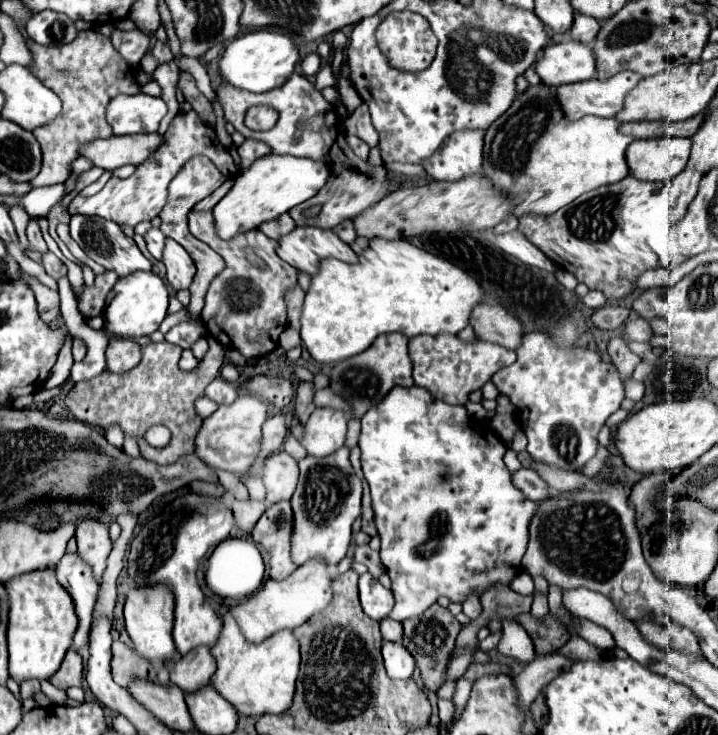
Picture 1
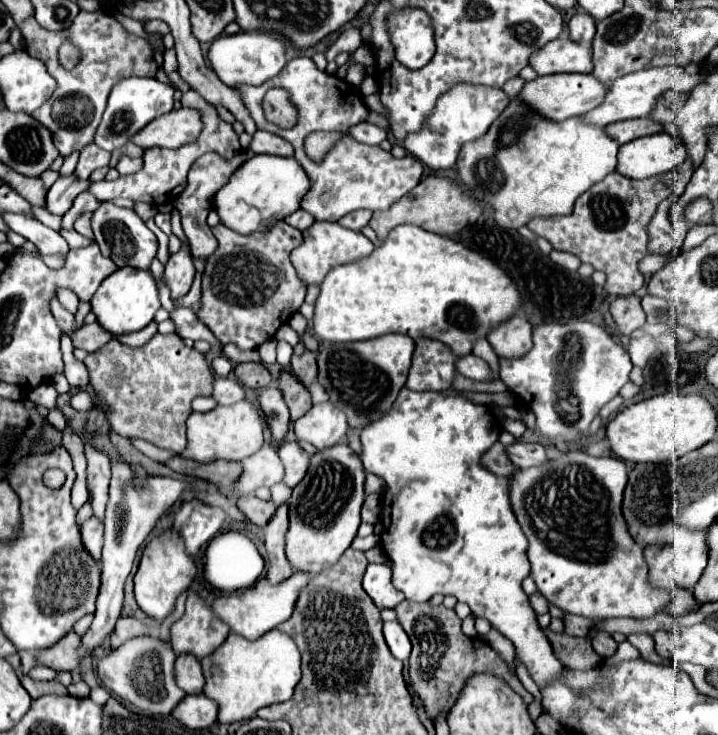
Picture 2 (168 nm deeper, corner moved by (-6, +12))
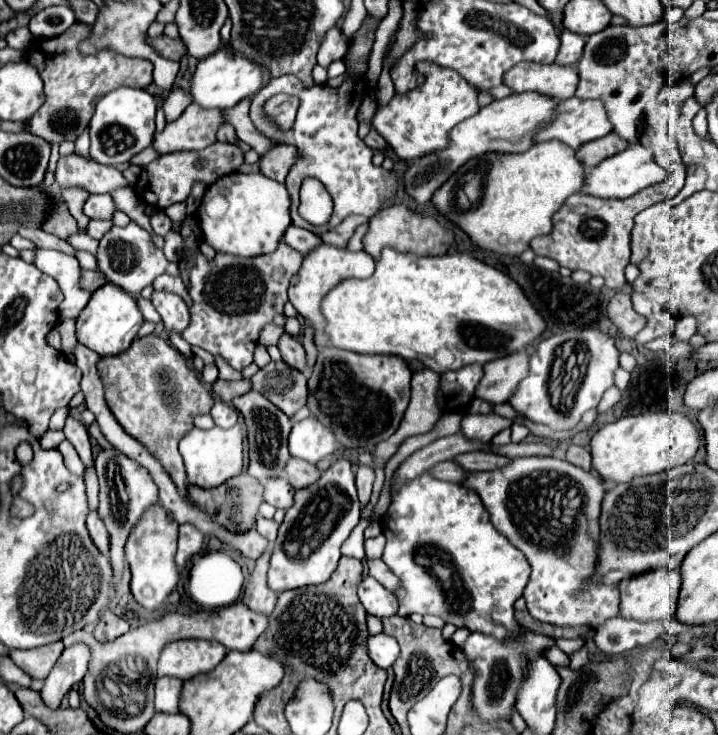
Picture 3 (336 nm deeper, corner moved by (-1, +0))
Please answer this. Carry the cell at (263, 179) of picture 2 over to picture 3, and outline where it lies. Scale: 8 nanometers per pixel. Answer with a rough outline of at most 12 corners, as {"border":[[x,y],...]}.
{"border":[[233,172],[199,208],[203,240],[249,258],[291,224],[283,182]]}

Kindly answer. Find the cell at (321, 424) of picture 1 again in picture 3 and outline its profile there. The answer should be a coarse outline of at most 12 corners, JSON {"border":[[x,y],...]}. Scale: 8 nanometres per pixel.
{"border":[[305,418],[289,434],[289,452],[311,464],[337,450],[331,428]]}

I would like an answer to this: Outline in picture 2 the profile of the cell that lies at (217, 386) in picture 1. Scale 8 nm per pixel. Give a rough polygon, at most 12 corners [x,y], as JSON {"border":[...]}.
{"border":[[216,378],[212,398],[230,406],[246,398],[232,378]]}

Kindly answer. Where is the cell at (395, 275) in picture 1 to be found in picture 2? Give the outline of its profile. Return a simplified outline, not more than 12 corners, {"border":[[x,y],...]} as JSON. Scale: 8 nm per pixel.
{"border":[[396,226],[320,284],[314,334],[440,340],[460,358],[516,284],[460,242]]}

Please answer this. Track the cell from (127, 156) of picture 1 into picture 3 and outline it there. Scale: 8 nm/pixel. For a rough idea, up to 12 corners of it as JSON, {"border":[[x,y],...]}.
{"border":[[191,104],[155,134],[159,154],[215,144],[221,110]]}

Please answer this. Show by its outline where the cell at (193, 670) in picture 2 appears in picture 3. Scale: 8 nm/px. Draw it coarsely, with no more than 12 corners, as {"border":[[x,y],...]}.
{"border":[[157,678],[155,708],[179,712],[183,680]]}

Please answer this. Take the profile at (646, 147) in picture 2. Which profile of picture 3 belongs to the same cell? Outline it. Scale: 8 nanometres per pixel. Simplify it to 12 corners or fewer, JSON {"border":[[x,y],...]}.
{"border":[[639,142],[591,168],[585,192],[629,198],[667,172]]}

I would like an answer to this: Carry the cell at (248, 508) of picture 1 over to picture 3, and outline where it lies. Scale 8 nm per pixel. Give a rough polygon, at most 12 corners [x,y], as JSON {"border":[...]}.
{"border":[[257,516],[255,530],[267,540],[277,538],[279,524]]}

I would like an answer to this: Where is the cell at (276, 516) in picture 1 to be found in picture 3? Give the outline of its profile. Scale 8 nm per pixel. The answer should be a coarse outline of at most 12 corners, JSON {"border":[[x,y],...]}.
{"border":[[271,548],[257,560],[243,602],[269,614],[277,594],[267,584]]}

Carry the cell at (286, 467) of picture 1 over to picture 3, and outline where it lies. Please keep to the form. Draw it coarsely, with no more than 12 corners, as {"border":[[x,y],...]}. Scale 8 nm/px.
{"border":[[289,458],[287,482],[295,490],[319,478],[319,470],[305,460]]}

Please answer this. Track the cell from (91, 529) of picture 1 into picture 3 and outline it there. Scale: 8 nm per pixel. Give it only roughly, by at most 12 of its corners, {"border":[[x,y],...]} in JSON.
{"border":[[69,416],[63,432],[85,468],[93,466],[87,428]]}

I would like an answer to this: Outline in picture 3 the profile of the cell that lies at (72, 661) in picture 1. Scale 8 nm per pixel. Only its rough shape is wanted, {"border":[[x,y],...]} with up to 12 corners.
{"border":[[63,642],[11,650],[11,660],[31,678],[47,678]]}

